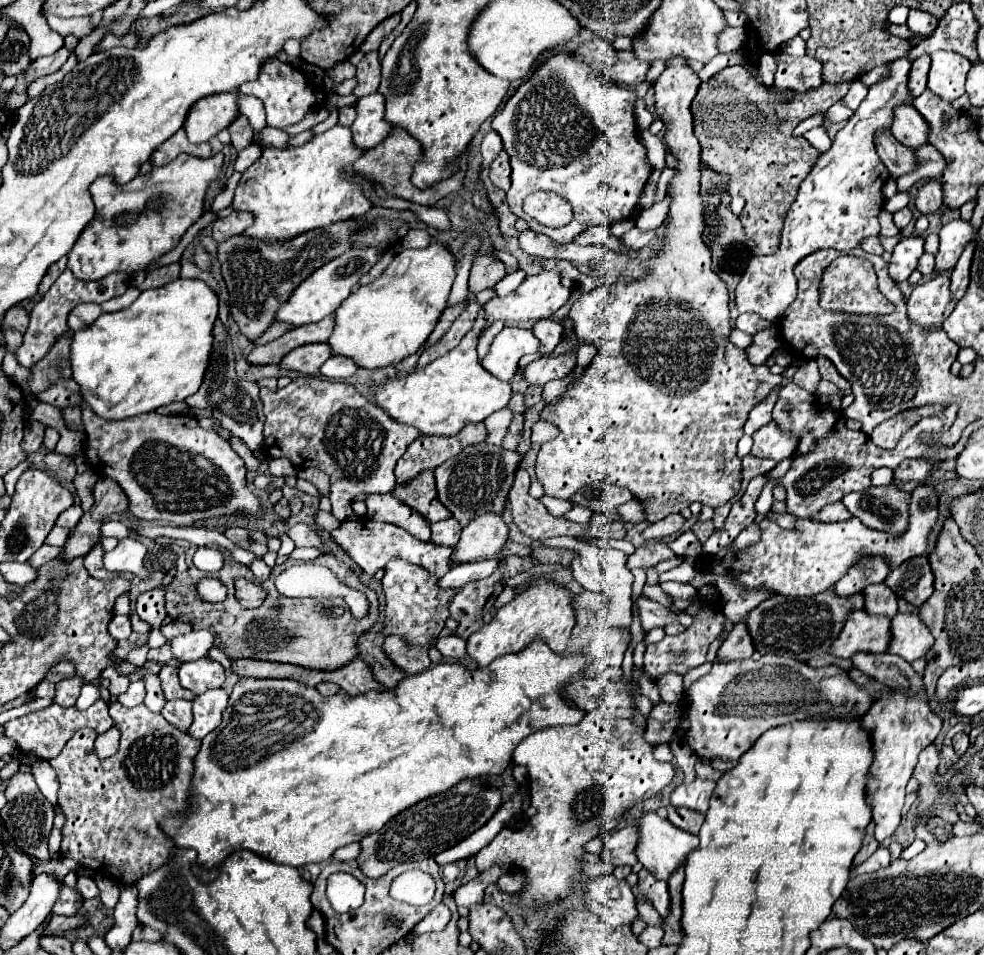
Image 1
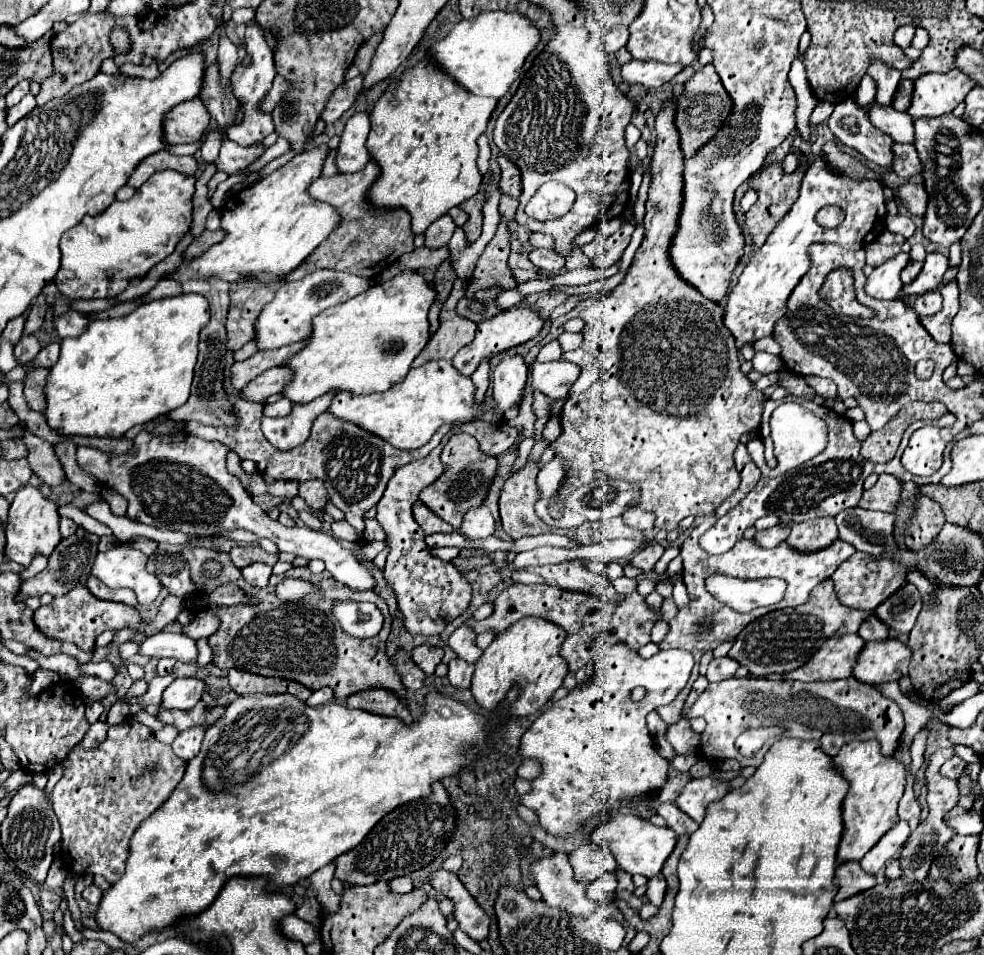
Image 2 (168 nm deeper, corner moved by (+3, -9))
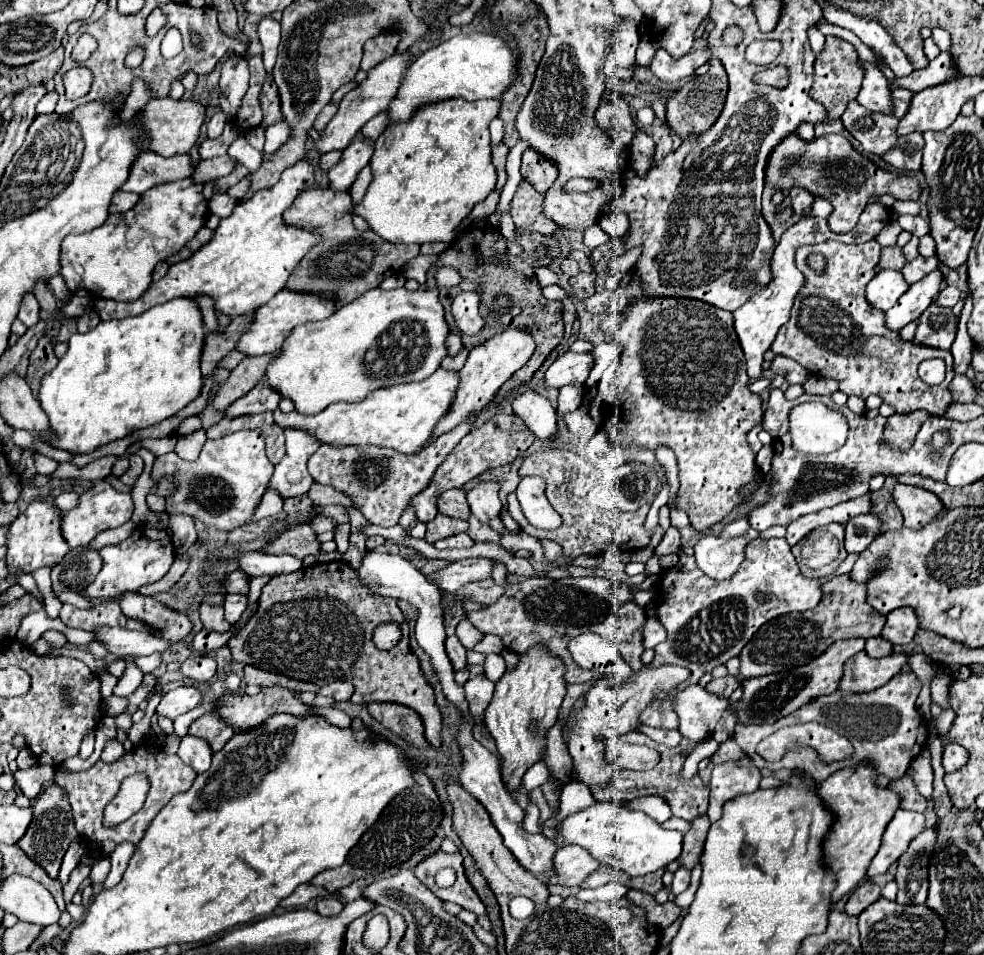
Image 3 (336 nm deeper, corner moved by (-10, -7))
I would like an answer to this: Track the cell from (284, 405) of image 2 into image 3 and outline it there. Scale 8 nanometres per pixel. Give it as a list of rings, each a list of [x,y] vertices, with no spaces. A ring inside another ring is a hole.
[[[438,368],[430,378],[422,382],[380,388],[370,392],[370,396],[364,398],[364,402],[356,402],[356,404],[338,402],[314,416],[300,414],[296,410],[290,414],[284,414],[282,410],[274,410],[274,422],[280,428],[298,428],[310,432],[320,444],[334,444],[338,448],[380,446],[380,448],[392,448],[396,452],[412,454],[422,448],[422,444],[430,438],[436,422],[448,412],[456,388],[458,388],[458,374],[452,370]]]

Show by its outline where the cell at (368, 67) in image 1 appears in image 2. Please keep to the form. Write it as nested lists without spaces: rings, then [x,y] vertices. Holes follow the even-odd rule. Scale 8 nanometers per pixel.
[[[361,74],[347,80],[347,82],[343,82],[333,92],[333,96],[329,98],[329,102],[327,102],[327,106],[325,106],[323,114],[321,114],[325,124],[331,124],[331,122],[339,120],[343,116],[343,112],[347,112],[353,106],[355,98],[361,94],[361,90],[363,90],[363,76]]]

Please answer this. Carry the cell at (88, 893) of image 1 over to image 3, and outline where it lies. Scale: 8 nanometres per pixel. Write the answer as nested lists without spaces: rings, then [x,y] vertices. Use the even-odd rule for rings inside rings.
[[[118,844],[118,848],[112,852],[110,856],[110,862],[112,862],[112,868],[104,880],[104,888],[112,888],[116,880],[122,878],[126,866],[128,866],[128,860],[130,856],[134,854],[134,846],[132,844]]]

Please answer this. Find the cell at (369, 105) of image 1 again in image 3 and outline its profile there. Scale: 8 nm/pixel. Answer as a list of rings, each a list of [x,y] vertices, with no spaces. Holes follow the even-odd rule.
[[[360,138],[342,150],[340,160],[328,170],[328,188],[330,190],[350,190],[358,172],[370,162],[374,144]]]

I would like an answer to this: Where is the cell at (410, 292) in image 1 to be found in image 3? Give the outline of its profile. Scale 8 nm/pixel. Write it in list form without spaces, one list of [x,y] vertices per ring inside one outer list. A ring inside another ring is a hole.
[[[376,288],[364,292],[362,296],[358,296],[358,300],[338,308],[326,320],[294,328],[284,340],[278,356],[266,368],[266,384],[274,388],[282,398],[290,398],[296,406],[296,412],[318,414],[334,402],[360,402],[372,390],[428,378],[448,356],[448,334],[450,328],[446,324],[444,308],[438,300],[436,290],[418,288],[414,292],[408,292],[406,288]]]

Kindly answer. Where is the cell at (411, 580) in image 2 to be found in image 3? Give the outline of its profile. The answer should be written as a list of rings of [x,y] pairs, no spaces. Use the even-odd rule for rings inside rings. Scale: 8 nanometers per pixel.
[[[496,414],[494,418],[490,418],[488,422],[484,422],[480,428],[472,430],[470,434],[466,434],[460,444],[448,454],[448,458],[444,460],[444,464],[436,470],[434,480],[430,482],[428,488],[424,488],[418,496],[412,498],[412,506],[416,508],[416,516],[422,522],[430,522],[434,520],[434,516],[438,514],[438,498],[442,492],[450,490],[450,488],[460,488],[466,482],[478,478],[482,472],[504,466],[514,462],[516,458],[520,458],[534,442],[532,432],[526,428],[526,424],[522,424],[522,420],[514,414]]]

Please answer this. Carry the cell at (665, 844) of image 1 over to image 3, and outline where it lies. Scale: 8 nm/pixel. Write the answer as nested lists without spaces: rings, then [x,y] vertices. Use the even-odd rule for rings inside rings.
[[[598,802],[562,820],[560,832],[566,844],[586,848],[598,862],[608,864],[628,876],[644,876],[666,868],[682,852],[682,834],[664,830],[654,818],[644,812],[630,810],[616,802]]]

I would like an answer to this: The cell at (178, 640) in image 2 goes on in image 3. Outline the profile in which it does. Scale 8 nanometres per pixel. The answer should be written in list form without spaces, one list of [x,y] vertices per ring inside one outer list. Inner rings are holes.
[[[98,628],[94,630],[94,640],[116,656],[148,656],[154,652],[164,652],[170,646],[166,640],[148,632],[126,628]]]

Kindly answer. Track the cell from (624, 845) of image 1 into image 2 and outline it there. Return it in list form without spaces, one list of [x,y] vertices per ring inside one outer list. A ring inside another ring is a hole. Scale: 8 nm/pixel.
[[[585,844],[573,850],[569,854],[569,862],[575,870],[575,878],[581,882],[593,882],[601,874],[613,872],[619,868],[613,854],[609,854],[609,850],[605,850],[603,846],[593,846],[593,844]]]

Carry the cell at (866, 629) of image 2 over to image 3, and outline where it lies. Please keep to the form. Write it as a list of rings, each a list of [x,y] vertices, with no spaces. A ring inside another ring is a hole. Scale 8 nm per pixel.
[[[870,638],[866,640],[866,654],[870,658],[884,658],[884,656],[890,656],[892,654],[892,644],[884,638]]]

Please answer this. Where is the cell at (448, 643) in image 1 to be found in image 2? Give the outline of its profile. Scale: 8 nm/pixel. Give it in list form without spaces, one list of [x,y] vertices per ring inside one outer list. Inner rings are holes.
[[[453,658],[449,662],[449,682],[453,686],[459,686],[459,688],[469,688],[471,684],[471,676],[473,676],[473,664],[461,660],[461,658]]]

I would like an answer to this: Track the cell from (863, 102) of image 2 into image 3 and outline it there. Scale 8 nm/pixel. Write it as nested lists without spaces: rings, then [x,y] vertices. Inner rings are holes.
[[[944,50],[940,52],[934,60],[930,60],[930,64],[922,70],[914,70],[910,76],[906,78],[896,78],[890,88],[908,88],[910,92],[920,92],[924,88],[932,88],[932,86],[938,86],[938,84],[944,84],[944,82],[950,82],[954,78],[958,78],[958,68],[956,68],[956,62],[952,58],[952,52],[950,50]]]

